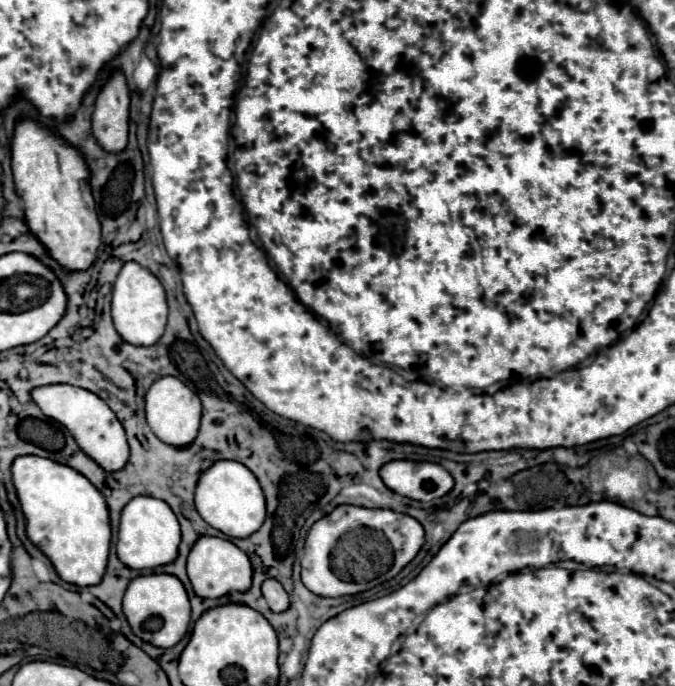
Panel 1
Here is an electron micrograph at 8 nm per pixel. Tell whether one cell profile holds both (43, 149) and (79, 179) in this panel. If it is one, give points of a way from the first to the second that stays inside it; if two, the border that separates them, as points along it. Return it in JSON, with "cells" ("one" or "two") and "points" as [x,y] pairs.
{"cells":"one","points":[[60,149]]}

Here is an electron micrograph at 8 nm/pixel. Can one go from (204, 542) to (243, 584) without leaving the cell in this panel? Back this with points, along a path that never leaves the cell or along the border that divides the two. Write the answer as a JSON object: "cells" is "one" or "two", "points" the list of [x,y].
{"cells":"one","points":[[232,563]]}

